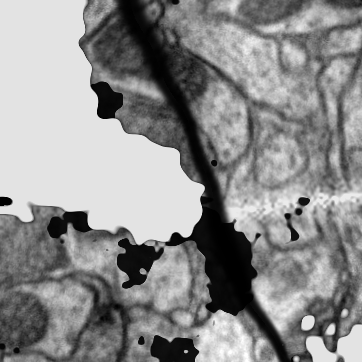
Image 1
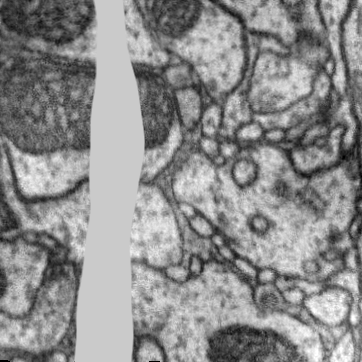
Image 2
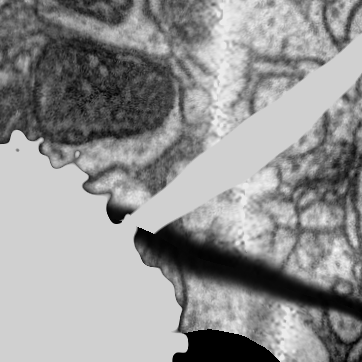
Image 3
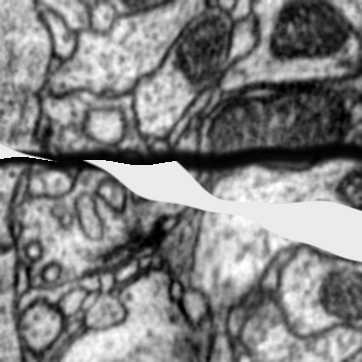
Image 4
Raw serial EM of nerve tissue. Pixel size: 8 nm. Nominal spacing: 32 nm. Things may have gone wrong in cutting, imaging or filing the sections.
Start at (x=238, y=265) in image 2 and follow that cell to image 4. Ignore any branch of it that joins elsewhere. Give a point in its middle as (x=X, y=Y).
(x=127, y=272)

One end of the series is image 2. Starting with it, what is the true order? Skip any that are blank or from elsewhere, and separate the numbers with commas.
2, 1, 3, 4

